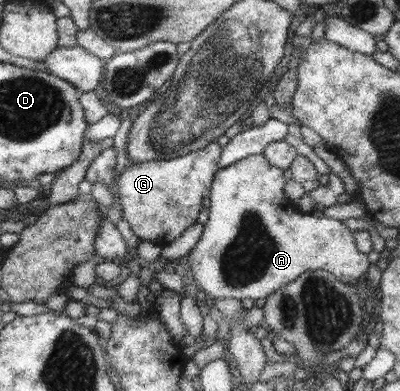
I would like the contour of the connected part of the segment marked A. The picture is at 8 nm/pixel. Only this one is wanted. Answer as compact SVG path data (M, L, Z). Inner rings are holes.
M263 154L249 155L247 158L217 171L209 196L209 219L204 225L204 231L200 241L196 244L195 248L191 250L191 253L188 256L170 264L170 269L180 274L185 273L186 270L190 270L190 276L192 276L192 280L194 280L194 284L198 284L198 290L204 292L207 296L211 296L211 298L215 298L215 300L221 298L236 298L237 300L242 300L243 298L253 298L253 300L267 298L279 287L283 287L285 283L293 282L295 279L299 278L305 271L325 270L335 276L339 282L352 286L366 278L372 264L369 263L367 254L363 254L357 250L355 237L347 226L340 220L325 217L317 213L299 214L298 210L285 210L287 206L291 206L291 199L287 200L285 194L283 194L285 182L287 182L287 180L283 178L283 170L277 168L276 165L273 165Z

